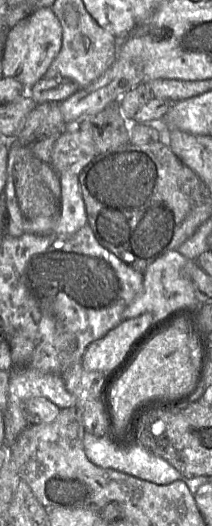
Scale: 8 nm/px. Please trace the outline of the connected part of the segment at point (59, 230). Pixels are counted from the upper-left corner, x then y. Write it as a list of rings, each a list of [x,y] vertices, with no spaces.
[[[59,173],[61,214],[52,234],[72,235],[88,224],[85,204],[79,187],[79,175]]]

